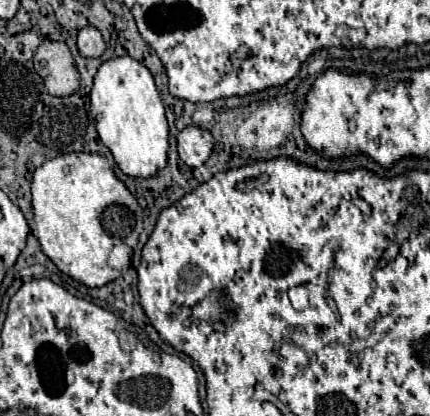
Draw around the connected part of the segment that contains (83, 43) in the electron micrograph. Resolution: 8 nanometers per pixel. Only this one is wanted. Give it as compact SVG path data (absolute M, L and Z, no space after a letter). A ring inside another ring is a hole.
M83 27L77 37L77 47L83 57L101 57L105 51L105 41L95 27Z

